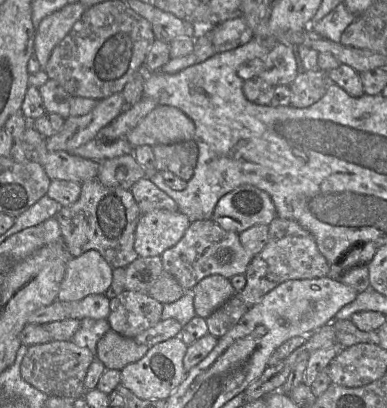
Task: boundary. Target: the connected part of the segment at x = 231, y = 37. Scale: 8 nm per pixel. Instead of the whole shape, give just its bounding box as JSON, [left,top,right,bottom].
[212,16,253,54]

